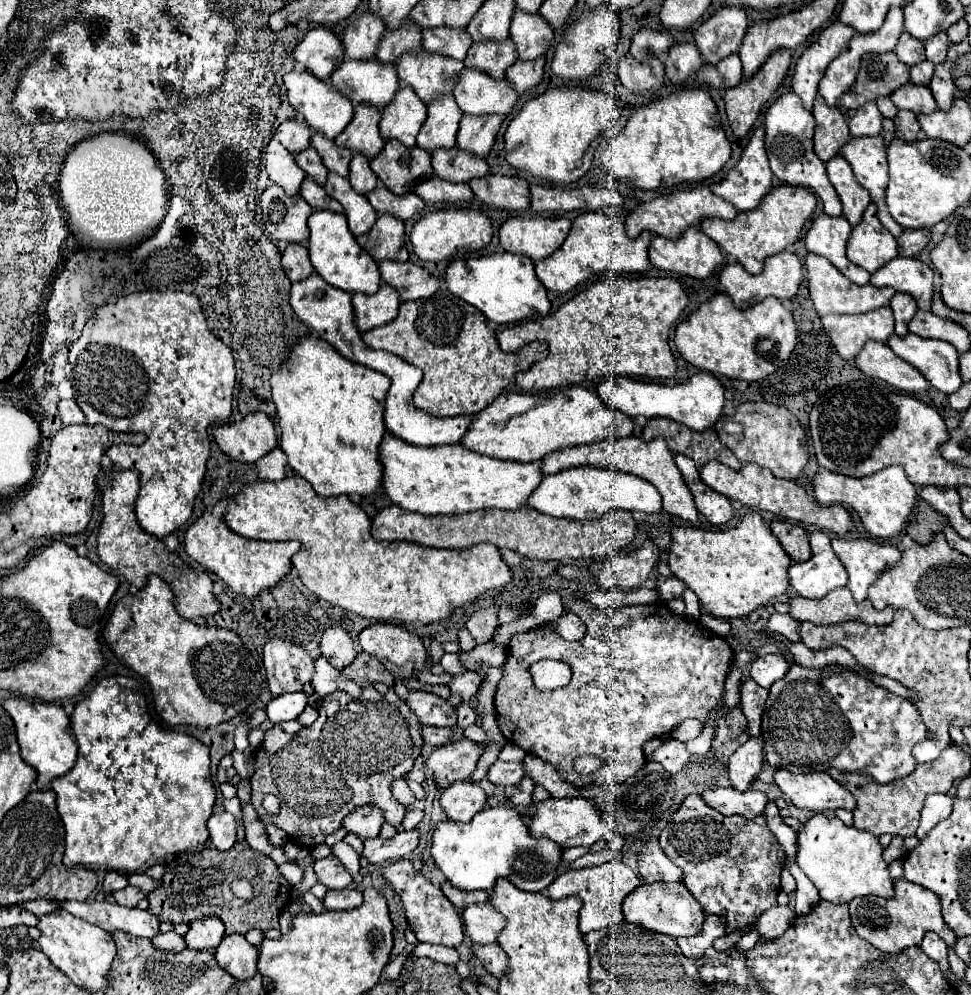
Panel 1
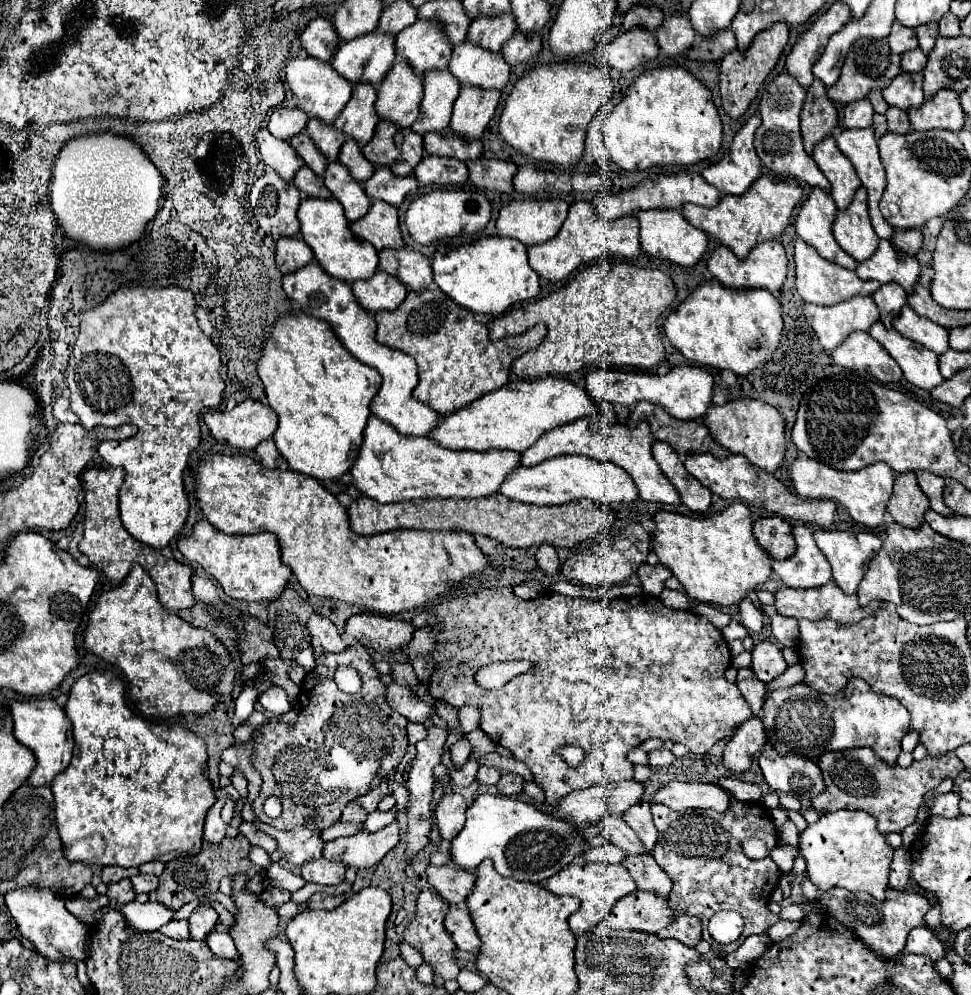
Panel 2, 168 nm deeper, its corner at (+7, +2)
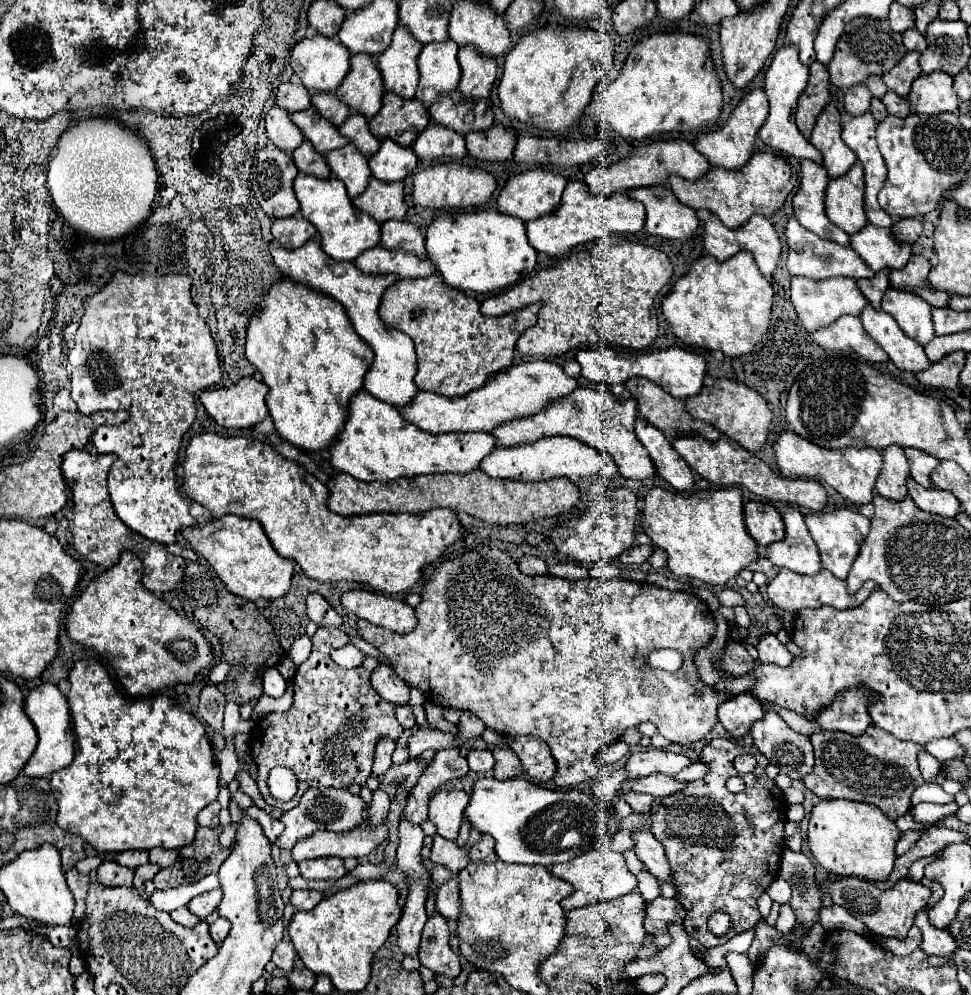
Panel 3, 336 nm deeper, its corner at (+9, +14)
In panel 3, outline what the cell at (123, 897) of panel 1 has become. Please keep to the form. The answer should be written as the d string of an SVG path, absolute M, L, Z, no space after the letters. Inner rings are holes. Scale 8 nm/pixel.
M102 862L98 868L98 882L104 886L132 886L134 870L120 866L116 862Z

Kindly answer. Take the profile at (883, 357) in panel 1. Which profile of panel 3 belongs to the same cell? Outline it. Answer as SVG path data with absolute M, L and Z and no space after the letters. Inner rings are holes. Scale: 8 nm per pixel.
M842 316L834 324L816 330L810 334L816 344L828 350L842 350L842 352L856 352L868 362L888 362L886 352L866 336L866 330L862 328L862 322L858 316Z

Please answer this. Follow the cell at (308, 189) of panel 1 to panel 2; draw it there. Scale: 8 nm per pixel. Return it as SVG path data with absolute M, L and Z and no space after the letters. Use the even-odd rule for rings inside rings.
M302 166L302 170L296 172L294 184L296 184L296 188L300 190L302 198L306 198L306 196L314 196L314 198L332 198L330 190L324 186L322 176L314 174L308 166Z

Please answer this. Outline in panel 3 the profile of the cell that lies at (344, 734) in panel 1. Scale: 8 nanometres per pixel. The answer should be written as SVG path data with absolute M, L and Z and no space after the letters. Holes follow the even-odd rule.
M318 628L318 632L312 636L312 654L308 656L306 662L302 662L296 670L294 676L294 704L290 710L286 712L274 712L268 714L266 718L262 718L256 728L252 730L252 738L250 738L250 754L252 760L258 766L258 790L262 794L262 798L274 808L274 800L270 800L270 792L266 788L266 778L270 768L276 766L284 766L290 768L296 778L298 778L298 792L296 796L286 802L286 804L278 804L278 808L282 812L294 808L302 794L308 788L348 788L350 784L366 784L366 780L372 774L372 762L374 762L374 748L378 744L378 740L382 738L390 738L390 740L398 740L402 736L402 726L396 720L396 706L382 700L378 696L378 692L374 692L372 684L370 684L370 670L366 668L340 668L332 658L330 652L338 650L342 646L346 646L350 642L350 636L346 632L342 632L340 628Z

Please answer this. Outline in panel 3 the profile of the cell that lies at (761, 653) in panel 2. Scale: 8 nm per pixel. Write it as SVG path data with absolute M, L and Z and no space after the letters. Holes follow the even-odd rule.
M774 634L762 636L760 642L756 644L756 648L758 648L758 662L762 662L762 664L788 666L792 662L792 654L786 650L786 646Z

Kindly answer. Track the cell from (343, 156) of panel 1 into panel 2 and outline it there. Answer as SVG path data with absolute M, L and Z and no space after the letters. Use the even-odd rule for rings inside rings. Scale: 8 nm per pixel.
M310 118L310 120L308 120L306 132L312 136L314 144L322 150L322 154L324 154L330 162L338 160L338 152L340 152L344 140L346 140L344 132L338 132L332 124L326 124L326 122L318 120L318 118Z

